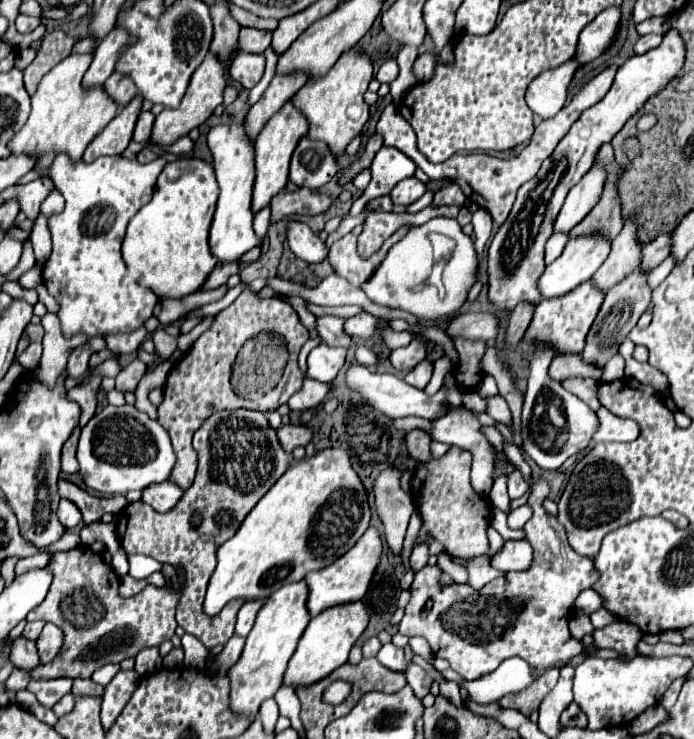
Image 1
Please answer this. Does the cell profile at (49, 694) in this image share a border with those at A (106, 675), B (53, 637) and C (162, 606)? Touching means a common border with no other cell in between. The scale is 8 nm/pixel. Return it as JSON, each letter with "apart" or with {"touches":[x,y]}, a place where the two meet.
{"A":"apart","B":"apart","C":{"touches":[52,678]}}

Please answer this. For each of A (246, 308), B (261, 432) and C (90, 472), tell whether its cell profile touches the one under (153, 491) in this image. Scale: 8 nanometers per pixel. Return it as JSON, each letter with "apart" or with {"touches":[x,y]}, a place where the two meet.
{"A":{"touches":[177,484]},"B":{"touches":[163,512]},"C":{"touches":[155,483]}}

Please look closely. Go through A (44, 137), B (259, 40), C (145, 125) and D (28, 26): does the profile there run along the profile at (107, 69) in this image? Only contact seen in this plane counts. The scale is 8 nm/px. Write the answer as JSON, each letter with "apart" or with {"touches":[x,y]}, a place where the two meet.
{"A":{"touches":[85,73]},"B":"apart","C":"apart","D":"apart"}

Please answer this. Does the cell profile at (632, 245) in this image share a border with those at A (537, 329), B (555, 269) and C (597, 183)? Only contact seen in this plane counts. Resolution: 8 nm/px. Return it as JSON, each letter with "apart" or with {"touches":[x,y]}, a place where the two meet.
{"A":{"touches":[597,285]},"B":{"touches":[604,260]},"C":"apart"}

